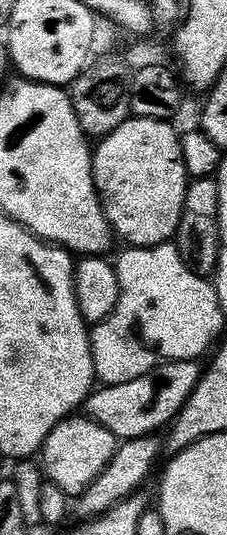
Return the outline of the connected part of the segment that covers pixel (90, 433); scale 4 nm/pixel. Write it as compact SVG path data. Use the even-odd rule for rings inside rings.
M88 416L77 417L62 418L59 424L55 424L39 451L44 477L70 496L81 494L89 487L91 480L95 480L95 476L99 476L99 472L107 468L119 445L119 439L107 432L103 424Z

